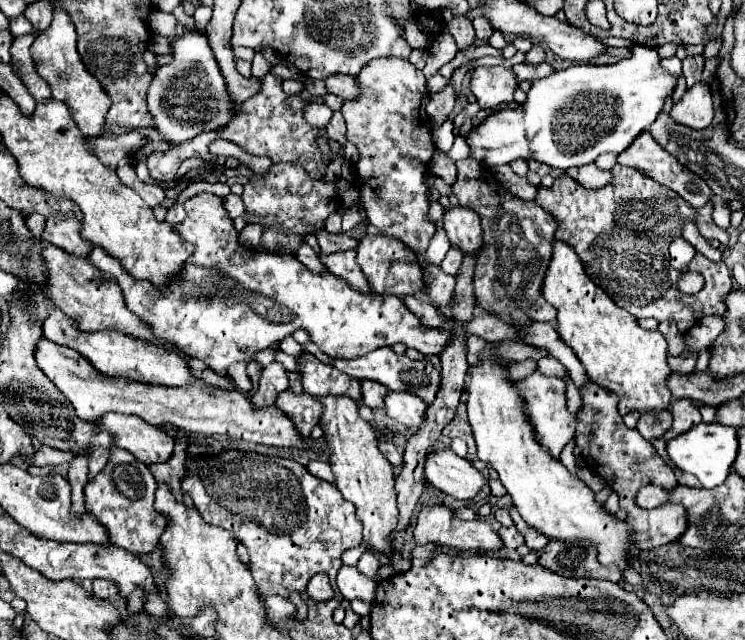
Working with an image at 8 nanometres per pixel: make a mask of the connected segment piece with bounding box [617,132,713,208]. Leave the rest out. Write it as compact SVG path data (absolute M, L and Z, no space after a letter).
M641 132L639 134L639 140L635 140L635 144L631 144L631 148L627 148L627 152L621 152L617 156L617 162L623 164L623 166L631 166L639 172L643 172L645 176L657 180L659 184L675 190L681 198L685 198L693 208L703 208L705 204L711 202L713 198L713 192L711 188L707 186L707 182L699 176L695 176L691 170L687 170L683 164L679 164L667 150L663 150L653 138L649 132Z

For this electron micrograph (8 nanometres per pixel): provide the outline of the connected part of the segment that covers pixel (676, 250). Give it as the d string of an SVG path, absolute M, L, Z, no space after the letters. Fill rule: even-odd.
M675 238L669 246L669 252L671 252L671 266L679 272L685 272L687 264L693 260L697 250L689 242L685 242L683 238Z

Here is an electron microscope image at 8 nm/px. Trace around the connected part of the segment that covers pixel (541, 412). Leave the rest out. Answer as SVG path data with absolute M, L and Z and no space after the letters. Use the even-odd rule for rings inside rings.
M539 372L527 376L525 380L517 382L517 386L523 392L523 398L527 402L527 414L535 426L537 440L547 448L555 458L559 458L559 452L563 446L575 436L575 416L567 408L567 396L565 396L565 382L561 378L547 377Z

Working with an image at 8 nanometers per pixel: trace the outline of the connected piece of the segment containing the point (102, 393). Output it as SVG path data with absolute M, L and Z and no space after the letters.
M43 338L37 344L35 358L39 368L45 372L45 376L65 394L65 398L73 404L79 418L87 422L97 422L105 412L125 412L125 414L137 414L145 422L153 426L171 424L177 428L183 428L187 432L199 432L199 434L227 434L237 440L249 440L269 446L281 446L281 448L299 448L309 450L311 440L299 436L295 432L295 424L291 424L289 416L283 416L275 404L267 408L255 408L247 396L243 396L239 390L223 392L215 390L211 386L191 384L191 386L163 386L163 384L145 384L135 382L127 378L111 378L111 376L99 376L79 352L59 346Z

